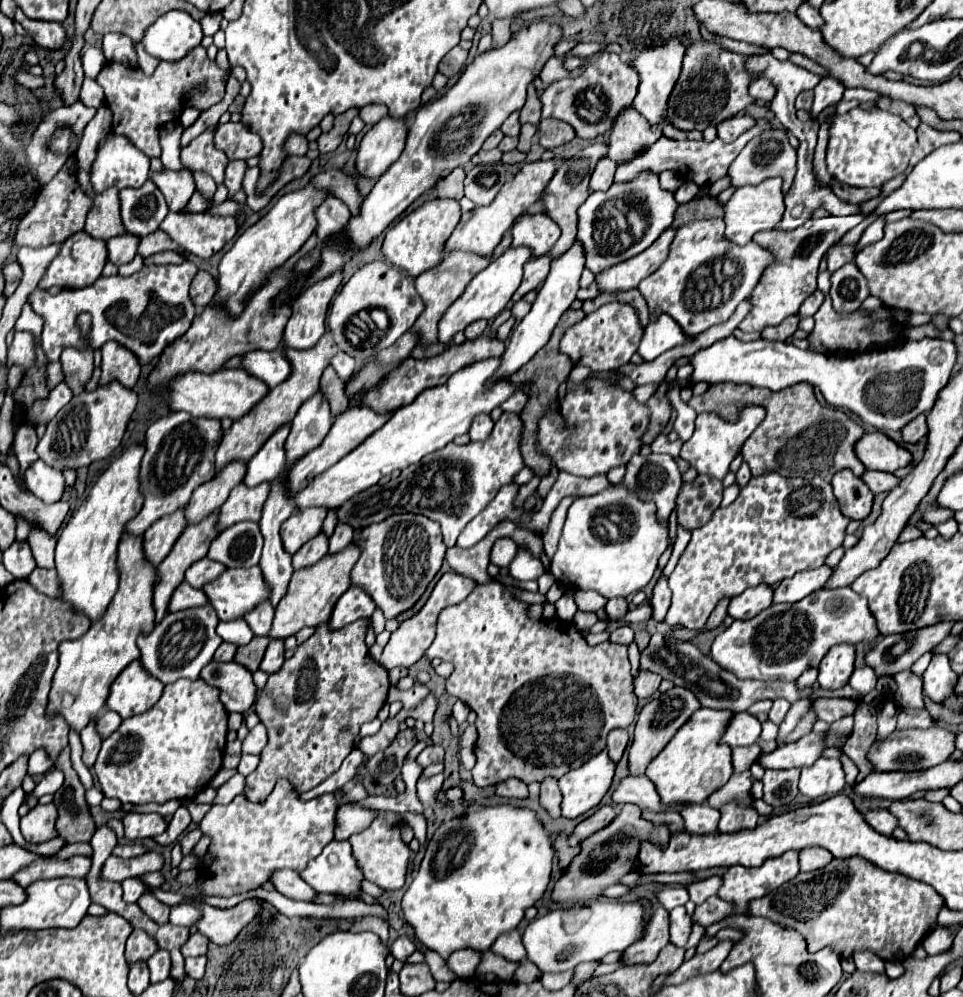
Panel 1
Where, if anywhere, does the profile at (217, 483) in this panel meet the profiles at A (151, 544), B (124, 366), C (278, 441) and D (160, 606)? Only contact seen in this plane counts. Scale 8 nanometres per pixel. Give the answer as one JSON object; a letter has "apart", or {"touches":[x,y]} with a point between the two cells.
{"A":{"touches":[184,517]},"B":"apart","C":{"touches":[245,472]},"D":{"touches":[202,520]}}

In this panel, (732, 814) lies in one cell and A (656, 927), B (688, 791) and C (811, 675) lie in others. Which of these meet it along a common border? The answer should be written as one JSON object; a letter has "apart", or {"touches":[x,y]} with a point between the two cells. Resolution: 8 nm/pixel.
{"A":"apart","B":"apart","C":"apart"}

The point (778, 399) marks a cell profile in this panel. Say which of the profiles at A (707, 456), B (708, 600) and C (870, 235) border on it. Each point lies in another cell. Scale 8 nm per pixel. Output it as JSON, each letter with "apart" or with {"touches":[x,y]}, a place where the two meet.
{"A":{"touches":[736,418]},"B":{"touches":[792,476]},"C":"apart"}

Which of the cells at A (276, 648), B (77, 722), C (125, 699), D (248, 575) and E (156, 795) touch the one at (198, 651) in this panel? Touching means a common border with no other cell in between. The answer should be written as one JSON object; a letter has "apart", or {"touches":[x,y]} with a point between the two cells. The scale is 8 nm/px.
{"A":"apart","B":{"touches":[143,636]},"C":{"touches":[150,672]},"D":{"touches":[215,612]},"E":{"touches":[182,678]}}

